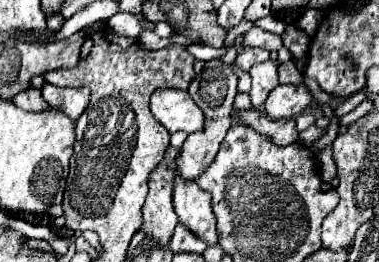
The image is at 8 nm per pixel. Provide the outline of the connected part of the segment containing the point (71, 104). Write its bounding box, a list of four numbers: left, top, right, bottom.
[42,82,90,120]

